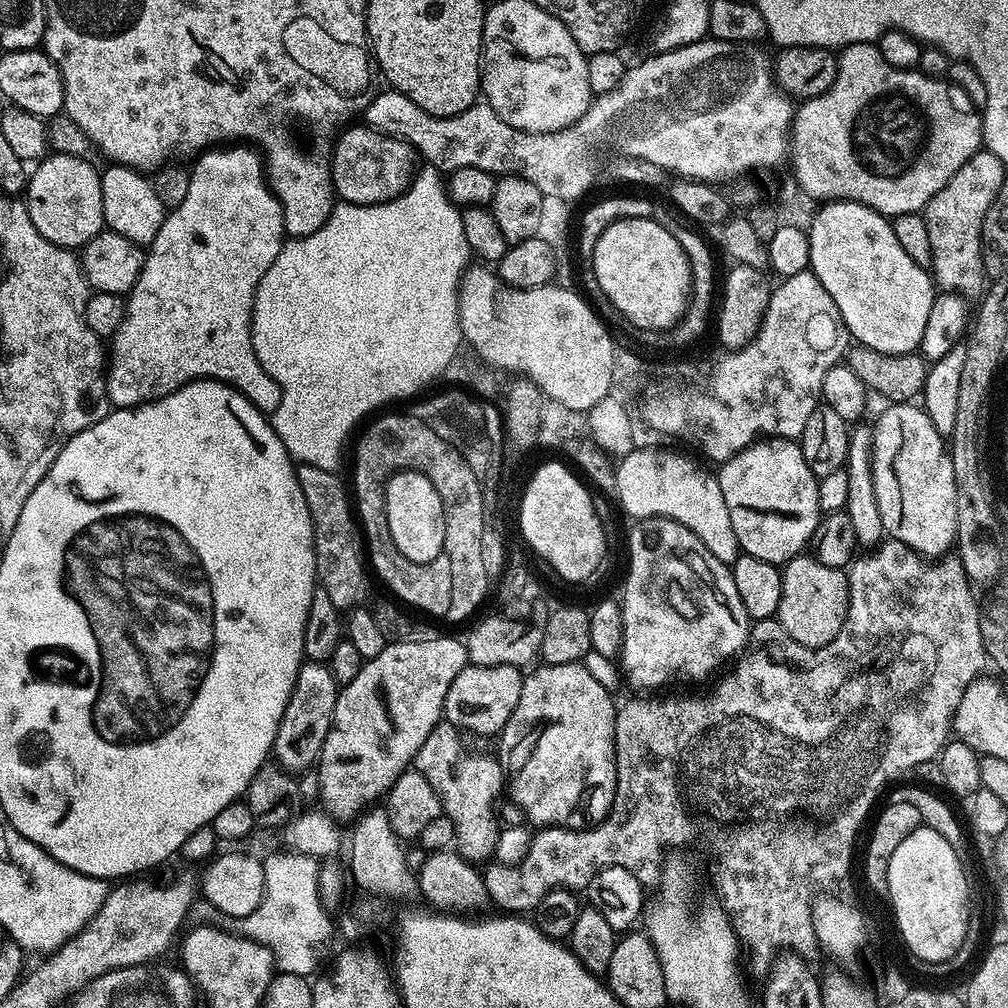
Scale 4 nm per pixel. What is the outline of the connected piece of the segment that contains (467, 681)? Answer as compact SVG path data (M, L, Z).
M469 666L464 668L458 674L458 678L454 678L454 682L450 682L450 690L446 694L444 703L443 719L455 728L459 728L464 734L473 732L476 736L492 736L495 732L503 733L510 714L514 714L514 706L518 706L518 698L522 694L523 685L524 676L521 669L514 666Z

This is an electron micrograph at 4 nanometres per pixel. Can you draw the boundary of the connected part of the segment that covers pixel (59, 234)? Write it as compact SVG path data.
M55 153L43 157L26 180L26 203L34 230L59 248L83 249L106 225L102 214L100 172L83 156Z

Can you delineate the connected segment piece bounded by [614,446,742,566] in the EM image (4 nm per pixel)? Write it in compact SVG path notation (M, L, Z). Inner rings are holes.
M638 446L630 454L619 457L615 469L615 499L620 499L625 514L633 516L633 521L659 518L678 522L689 528L718 562L729 566L742 555L734 525L730 523L730 510L726 510L726 498L722 498L719 479L699 468L690 457Z

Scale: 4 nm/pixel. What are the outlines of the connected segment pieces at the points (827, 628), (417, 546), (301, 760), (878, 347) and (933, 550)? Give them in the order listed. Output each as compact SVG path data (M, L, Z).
M801 554L783 565L782 598L775 614L775 619L794 638L807 648L821 648L834 638L846 622L848 609L848 577L845 569L835 568L817 560L815 555Z
M396 472L387 484L384 485L384 509L386 510L386 522L390 526L390 538L394 538L394 545L412 562L426 563L434 559L444 550L444 539L446 538L446 518L442 498L438 498L438 490L420 472Z
M301 663L284 717L278 726L274 745L274 756L281 767L289 770L308 770L319 761L326 734L332 728L337 695L338 685L327 663Z
M852 200L824 202L817 208L820 209L812 225L806 228L810 244L810 271L816 275L818 282L822 282L822 286L826 286L826 294L834 298L834 306L838 306L842 314L849 337L857 345L890 355L915 353L922 342L922 330L926 330L926 318L930 318L930 306L938 295L933 277L925 268L915 264L906 255L906 250L902 250L898 238L894 238L889 217Z
M912 402L893 403L884 414L875 417L872 428L872 473L878 514L882 514L885 533L891 539L910 546L921 557L943 557L947 553L944 551L956 543L956 526L962 516L962 505L956 497L958 468L923 407Z

